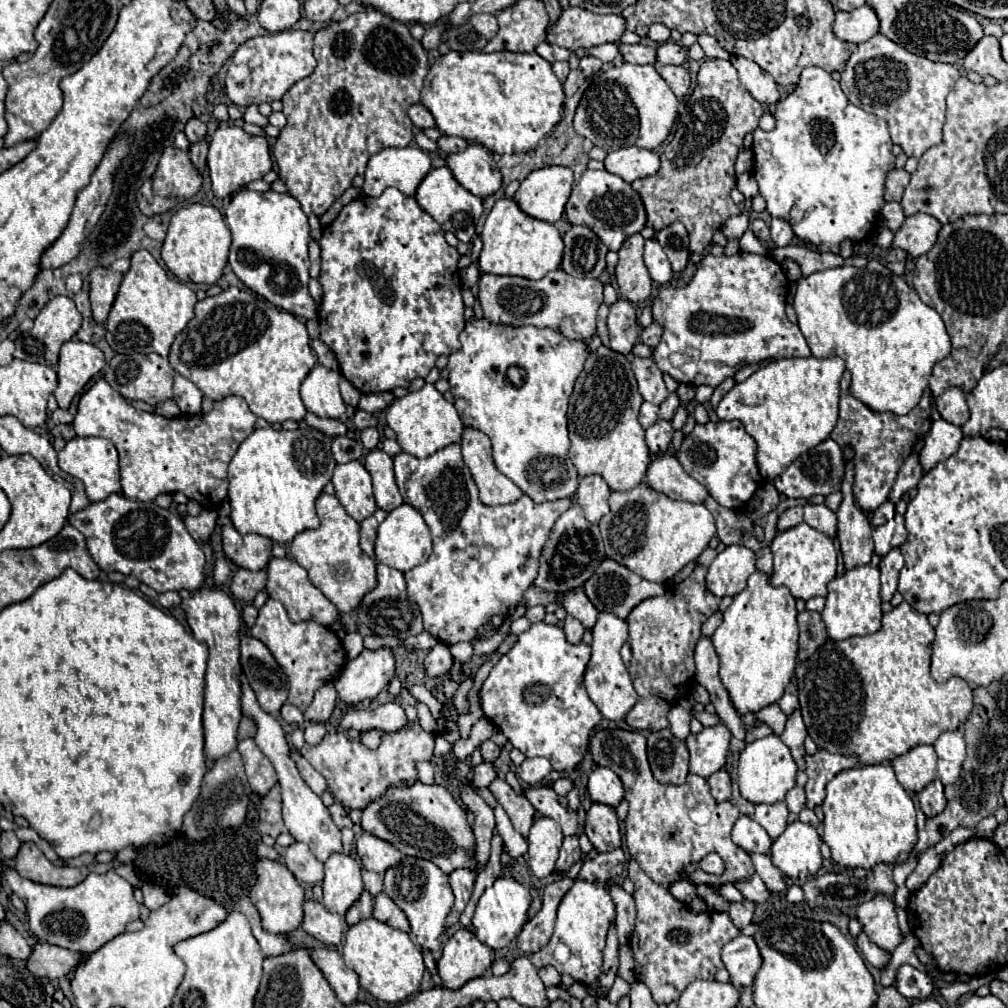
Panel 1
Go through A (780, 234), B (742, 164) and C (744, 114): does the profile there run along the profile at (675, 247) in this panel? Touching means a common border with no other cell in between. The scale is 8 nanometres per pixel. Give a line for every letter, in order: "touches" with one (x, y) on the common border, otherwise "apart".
A: apart
B: apart
C: touches (685, 230)

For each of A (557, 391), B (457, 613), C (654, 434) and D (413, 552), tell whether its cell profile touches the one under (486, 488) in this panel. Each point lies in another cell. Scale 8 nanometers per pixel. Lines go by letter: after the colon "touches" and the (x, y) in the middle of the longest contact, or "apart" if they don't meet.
A: touches (493, 459)
B: touches (477, 487)
C: apart
D: apart

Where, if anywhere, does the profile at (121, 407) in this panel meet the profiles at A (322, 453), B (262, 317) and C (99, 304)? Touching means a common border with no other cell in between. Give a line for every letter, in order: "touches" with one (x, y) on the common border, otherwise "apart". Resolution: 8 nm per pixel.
A: touches (231, 459)
B: touches (241, 398)
C: apart

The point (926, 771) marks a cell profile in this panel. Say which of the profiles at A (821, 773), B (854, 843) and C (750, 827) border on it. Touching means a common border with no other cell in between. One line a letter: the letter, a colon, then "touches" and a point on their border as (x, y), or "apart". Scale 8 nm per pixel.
A: apart
B: touches (899, 781)
C: apart

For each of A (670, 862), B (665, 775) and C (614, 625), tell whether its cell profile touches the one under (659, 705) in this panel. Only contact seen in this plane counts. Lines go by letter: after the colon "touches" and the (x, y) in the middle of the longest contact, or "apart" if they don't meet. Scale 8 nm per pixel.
A: touches (639, 730)
B: touches (657, 730)
C: touches (633, 688)

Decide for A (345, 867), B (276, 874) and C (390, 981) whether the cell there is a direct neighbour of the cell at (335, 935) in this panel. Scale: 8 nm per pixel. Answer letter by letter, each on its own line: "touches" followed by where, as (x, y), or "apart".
A: touches (330, 910)
B: touches (302, 911)
C: touches (343, 937)

